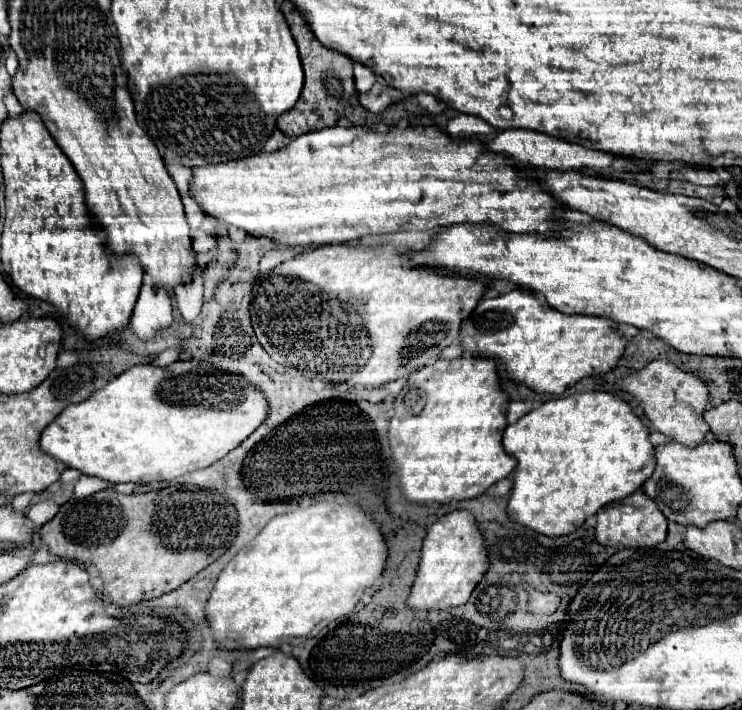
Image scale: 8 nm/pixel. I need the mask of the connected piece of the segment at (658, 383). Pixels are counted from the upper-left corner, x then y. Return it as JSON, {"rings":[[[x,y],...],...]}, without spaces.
{"rings":[[[654,360],[642,370],[626,376],[622,382],[618,382],[618,386],[640,400],[644,420],[650,428],[660,430],[664,436],[684,446],[700,446],[702,442],[706,442],[710,426],[704,420],[704,412],[710,402],[710,394],[708,386],[698,376],[680,370],[668,360]]]}

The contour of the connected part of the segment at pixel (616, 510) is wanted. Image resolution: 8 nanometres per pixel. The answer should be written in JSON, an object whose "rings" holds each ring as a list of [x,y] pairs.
{"rings":[[[634,492],[622,502],[614,502],[606,508],[602,508],[598,514],[598,524],[596,524],[596,540],[602,546],[624,546],[624,548],[634,548],[634,546],[656,546],[666,540],[666,518],[658,510],[658,506],[652,502],[652,498],[646,498],[644,492]]]}

